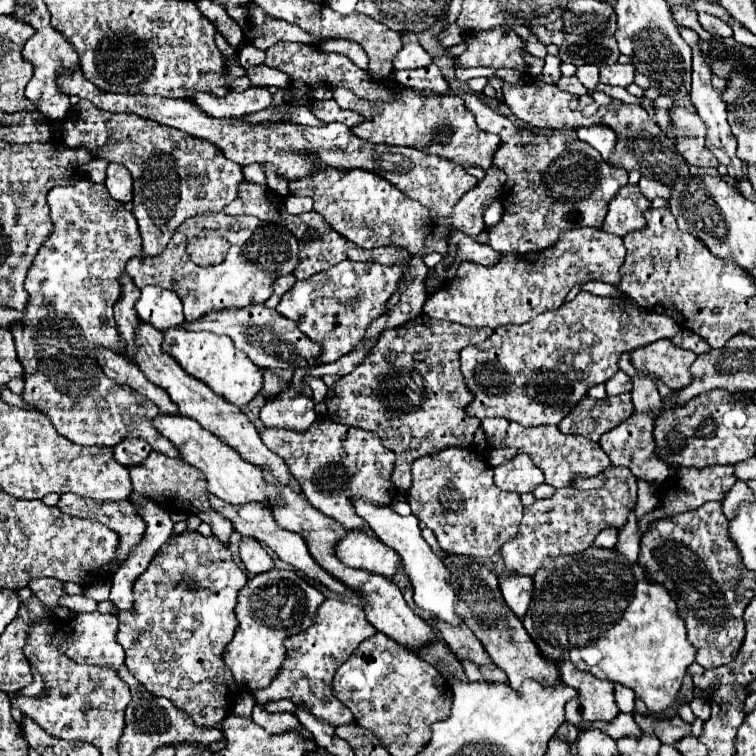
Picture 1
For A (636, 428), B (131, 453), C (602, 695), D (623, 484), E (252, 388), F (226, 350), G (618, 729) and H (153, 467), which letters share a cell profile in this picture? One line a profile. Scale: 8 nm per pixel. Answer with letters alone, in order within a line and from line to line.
A
B
C
D
E F
G
H

